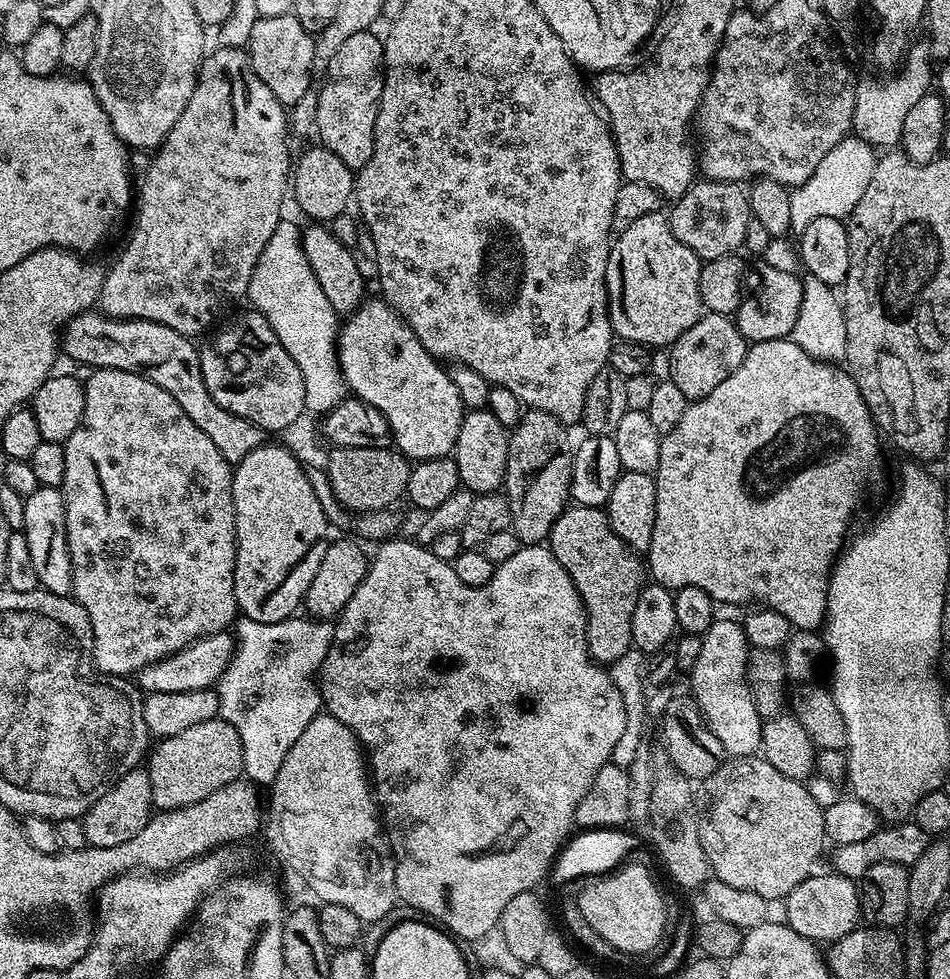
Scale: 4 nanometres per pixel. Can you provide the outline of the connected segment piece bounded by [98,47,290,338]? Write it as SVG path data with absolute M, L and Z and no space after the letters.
M243 47L240 48L216 48L207 53L204 59L200 61L200 67L196 74L196 85L194 86L190 98L186 102L184 109L182 110L180 117L174 122L172 129L166 134L165 138L158 147L155 149L152 161L148 164L148 169L144 172L144 185L139 185L138 199L134 204L134 212L136 208L136 225L132 228L132 233L128 236L128 245L120 252L120 257L113 262L112 268L110 267L104 273L104 281L102 282L102 290L100 291L100 297L98 299L99 311L103 312L105 316L114 316L118 320L149 320L150 322L158 322L162 326L170 326L170 330L178 330L178 334L189 338L196 338L196 335L227 306L231 300L236 300L239 296L243 297L248 291L250 286L250 278L254 274L254 266L258 262L258 258L262 254L262 250L266 246L266 242L270 242L270 234L274 234L274 230L279 226L282 213L280 213L280 203L283 202L284 196L286 200L286 189L290 184L290 156L288 160L288 128L290 129L290 116L286 111L285 105L278 102L278 98L274 98L274 94L270 94L270 90L266 87L266 82L262 82L258 78L258 74L254 74L252 64L248 60L248 53Z

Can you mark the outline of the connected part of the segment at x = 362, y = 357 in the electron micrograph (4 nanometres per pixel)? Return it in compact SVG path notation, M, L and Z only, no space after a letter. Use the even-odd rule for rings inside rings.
M383 298L375 299L365 299L363 304L347 313L345 320L348 321L345 324L343 321L338 328L336 357L340 360L340 372L344 376L347 391L355 399L374 406L374 410L384 415L392 432L392 444L409 461L452 456L466 411L462 398L448 377L445 365L424 349L414 330L410 330L410 326Z

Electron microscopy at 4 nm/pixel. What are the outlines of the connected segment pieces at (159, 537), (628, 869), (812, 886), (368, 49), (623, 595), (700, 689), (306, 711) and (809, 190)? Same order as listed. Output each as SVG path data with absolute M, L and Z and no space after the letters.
M98 368L91 375L92 377L86 380L84 384L86 406L82 414L82 422L78 426L78 430L74 430L74 434L70 434L70 438L63 443L64 453L66 454L66 476L62 491L64 493L64 505L66 506L66 538L68 539L70 562L72 563L71 595L84 607L86 614L90 618L90 626L92 627L90 644L94 649L95 667L109 677L124 678L120 676L126 675L127 672L135 674L140 669L145 668L146 665L152 664L158 657L169 656L171 652L182 650L186 645L193 644L194 641L200 640L204 636L233 627L234 621L238 616L236 599L234 598L234 566L236 565L236 507L234 506L234 494L232 493L232 473L234 468L233 465L226 462L226 458L222 458L222 454L218 454L218 446L214 446L214 442L210 442L210 438L206 438L206 434L202 434L202 430L198 430L198 426L194 426L194 422L190 422L190 418L186 418L186 410L182 410L182 406L178 406L178 402L174 402L173 396L166 394L166 390L162 390L162 386L154 386L154 382L150 382L146 378L126 370Z
M625 863L623 866L595 878L589 879L584 889L579 890L576 900L583 917L590 922L610 945L619 952L631 954L648 953L657 945L661 936L666 910L663 908L665 893L660 892L656 880L640 864Z
M833 870L807 876L783 901L783 919L798 934L817 942L831 942L850 934L862 920L861 889L857 881Z
M369 30L350 34L350 38L338 46L338 54L326 61L324 85L315 93L314 129L320 135L319 143L353 170L363 168L370 158L376 107L380 104L384 42L374 33Z
M581 504L564 509L554 522L546 544L554 558L562 562L562 570L570 574L584 604L588 653L601 666L617 662L633 647L634 602L638 602L638 593L646 583L641 557L614 534L604 508L587 508Z
M717 618L704 631L698 658L690 669L690 695L698 702L710 730L714 730L714 738L722 742L725 753L732 758L757 755L762 742L762 718L750 698L746 678L749 651L743 623Z
M240 618L234 624L236 653L216 681L219 719L238 730L249 781L271 786L287 752L302 730L322 712L317 676L336 629L332 620L289 618L282 622L254 622Z
M849 134L836 143L834 150L830 150L830 154L826 154L822 162L818 162L810 178L806 178L806 182L791 189L791 231L799 234L807 224L814 222L814 218L844 220L851 216L854 206L858 206L858 201L866 191L866 186L870 186L870 178L874 174L877 159L877 149L855 134Z

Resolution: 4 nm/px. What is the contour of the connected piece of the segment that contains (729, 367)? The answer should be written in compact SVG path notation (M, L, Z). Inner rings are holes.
M705 311L698 322L694 322L694 326L690 326L690 330L686 330L686 334L679 336L667 349L667 379L672 380L678 390L682 390L688 401L700 400L724 379L730 378L730 374L738 370L738 366L742 366L742 358L748 353L748 345L749 341L737 330L732 316Z

